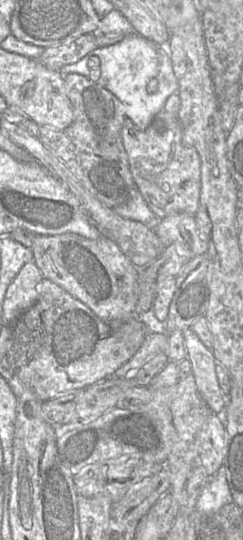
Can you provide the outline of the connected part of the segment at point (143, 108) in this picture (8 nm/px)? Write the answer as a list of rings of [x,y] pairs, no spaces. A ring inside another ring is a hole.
[[[137,33],[127,36],[116,44],[97,47],[78,62],[63,66],[59,72],[63,76],[77,73],[88,77],[90,69],[87,62],[90,56],[96,56],[100,59],[101,75],[97,84],[109,90],[121,101],[126,117],[138,129],[148,127],[153,117],[164,108],[167,98],[178,91],[178,80],[173,70],[167,46],[159,45]],[[150,79],[158,81],[157,90],[154,93],[147,91],[147,84]]]

